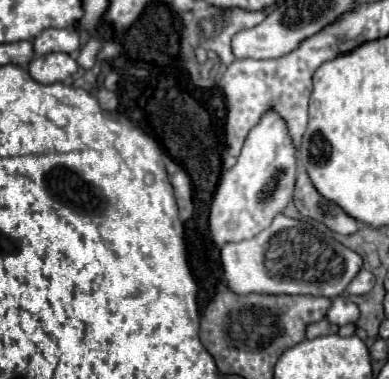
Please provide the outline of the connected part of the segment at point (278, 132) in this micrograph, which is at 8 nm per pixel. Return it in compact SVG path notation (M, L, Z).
M265 113L255 125L243 145L237 163L223 173L219 189L211 203L209 231L213 243L223 247L231 241L253 239L267 229L275 215L279 215L293 199L293 185L297 177L295 147L287 135L287 125L277 113Z

